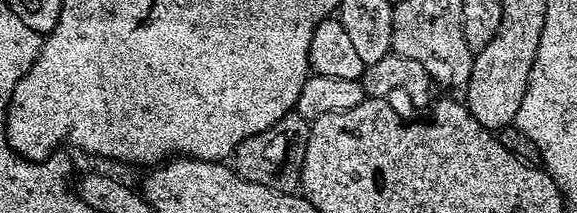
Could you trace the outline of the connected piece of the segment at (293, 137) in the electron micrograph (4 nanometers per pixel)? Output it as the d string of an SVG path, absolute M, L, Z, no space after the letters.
M297 111L288 112L275 126L247 138L234 150L231 167L241 179L267 186L276 192L298 191L301 183L303 154L307 150L310 121L304 120Z

